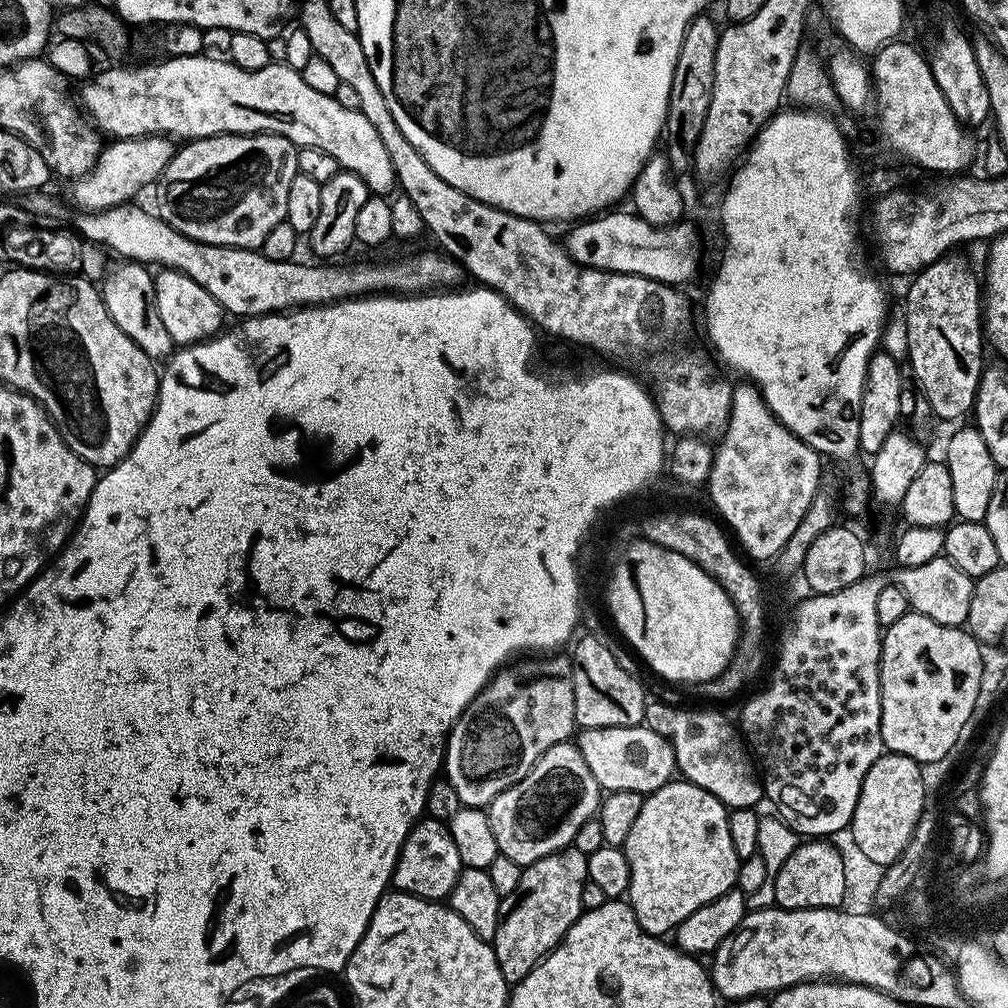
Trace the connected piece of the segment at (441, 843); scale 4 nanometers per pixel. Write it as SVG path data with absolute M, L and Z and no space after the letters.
M421 818L404 840L392 871L390 884L395 891L405 892L423 900L440 902L451 897L461 871L458 846L450 834L447 823L443 820Z

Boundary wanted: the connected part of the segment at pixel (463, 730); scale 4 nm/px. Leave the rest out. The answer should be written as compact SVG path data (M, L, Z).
M552 654L541 664L532 664L529 668L505 666L488 681L466 706L466 710L452 727L448 735L448 747L444 749L443 771L446 778L458 790L458 798L465 808L487 809L502 790L522 782L526 774L550 750L550 746L565 743L578 725L574 714L574 686L572 685L572 662L567 655Z

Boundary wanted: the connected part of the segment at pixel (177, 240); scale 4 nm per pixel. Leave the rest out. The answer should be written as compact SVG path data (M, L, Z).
M121 206L107 208L101 212L85 212L77 215L76 228L83 239L92 241L105 249L114 251L128 262L139 262L145 266L160 264L161 269L175 270L186 274L198 286L205 288L208 293L224 309L225 313L236 315L236 318L250 316L266 316L270 312L287 312L297 306L314 304L335 304L338 300L350 300L373 294L427 294L433 290L452 290L461 283L461 265L451 256L436 252L422 252L409 260L396 260L393 264L336 264L340 262L316 262L320 264L296 264L295 259L274 262L266 258L258 250L251 248L223 248L217 244L199 244L174 230L159 215L147 212L144 208Z

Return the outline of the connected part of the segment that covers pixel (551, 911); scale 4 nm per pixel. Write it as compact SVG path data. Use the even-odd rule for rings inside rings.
M574 847L560 848L524 868L514 894L500 901L494 947L504 981L514 986L564 939L581 914L582 886L588 879L588 858Z

